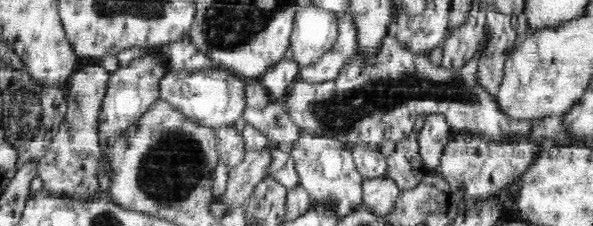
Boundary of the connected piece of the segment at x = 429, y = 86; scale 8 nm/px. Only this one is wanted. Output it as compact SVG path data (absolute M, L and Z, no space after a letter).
M392 31L385 38L383 48L377 58L366 62L362 56L356 54L353 60L341 70L337 80L323 82L323 84L305 84L299 78L289 92L286 110L303 131L310 132L313 136L326 136L346 145L353 144L352 142L365 142L376 148L387 141L403 140L409 136L419 114L433 113L444 114L453 130L471 129L473 133L479 133L485 137L497 139L497 141L509 135L523 135L535 141L559 141L560 146L577 145L572 138L568 140L568 134L564 132L562 120L558 116L525 119L511 117L509 113L505 113L497 101L497 95L487 91L485 85L479 80L479 61L476 56L470 58L459 68L435 66L425 56L418 56L407 51L397 42Z

